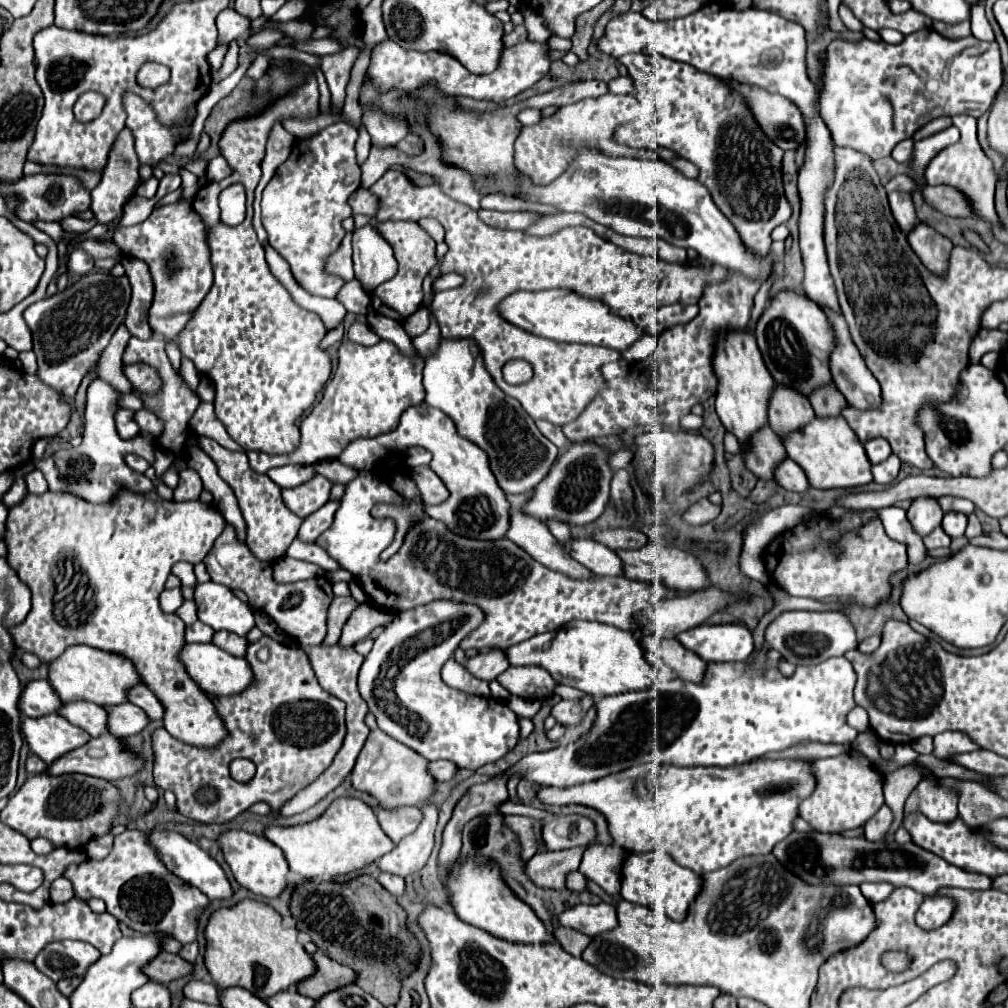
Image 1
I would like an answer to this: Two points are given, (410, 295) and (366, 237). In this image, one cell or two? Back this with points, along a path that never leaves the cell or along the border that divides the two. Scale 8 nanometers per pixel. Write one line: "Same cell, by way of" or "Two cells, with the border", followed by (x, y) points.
Two cells, with the border (370, 295), (383, 282), (391, 280), (394, 273), (398, 271), (398, 262), (393, 248), (373, 228), (371, 223)

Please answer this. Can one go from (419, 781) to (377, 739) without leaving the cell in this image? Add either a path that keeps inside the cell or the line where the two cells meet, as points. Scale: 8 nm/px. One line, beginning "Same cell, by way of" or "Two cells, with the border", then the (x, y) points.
Same cell, by way of (400, 761)

